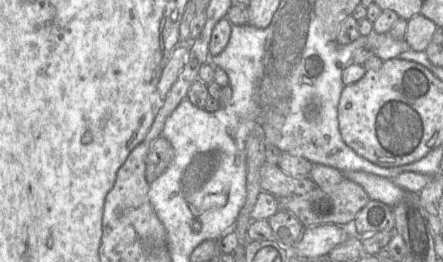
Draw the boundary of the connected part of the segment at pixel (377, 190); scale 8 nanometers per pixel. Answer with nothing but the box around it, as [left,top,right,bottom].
[343,171,406,208]

